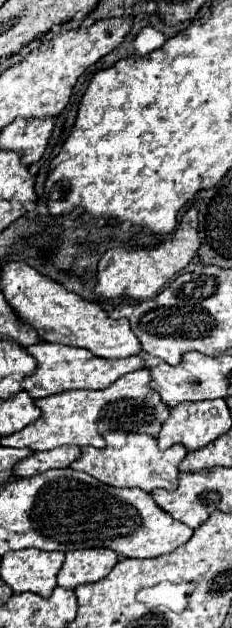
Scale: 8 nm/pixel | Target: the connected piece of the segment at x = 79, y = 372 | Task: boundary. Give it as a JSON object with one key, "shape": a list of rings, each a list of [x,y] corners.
{"shape":[[[53,343],[31,345],[31,347],[27,347],[27,353],[31,353],[35,357],[37,369],[31,377],[23,379],[23,391],[27,391],[33,399],[47,397],[47,395],[61,393],[61,391],[69,391],[69,389],[107,389],[125,373],[131,373],[131,371],[143,367],[143,361],[139,361],[137,355],[113,361],[113,359],[95,357],[87,349],[53,345]]]}

